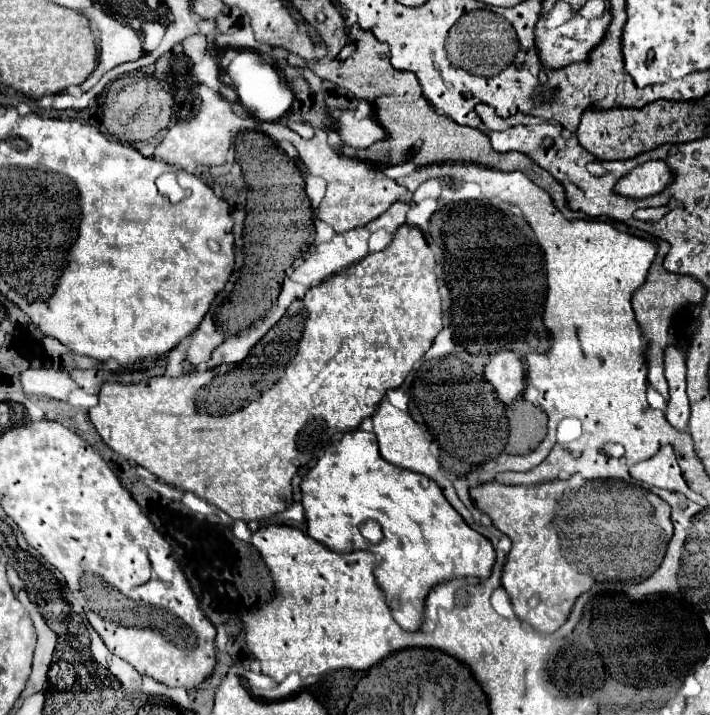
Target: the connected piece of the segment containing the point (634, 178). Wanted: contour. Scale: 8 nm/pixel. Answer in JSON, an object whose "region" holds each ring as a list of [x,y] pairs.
{"region":[[[648,161],[644,165],[632,169],[628,175],[624,175],[616,185],[616,193],[642,199],[642,197],[660,193],[670,181],[672,181],[672,173],[666,167],[666,163]]]}

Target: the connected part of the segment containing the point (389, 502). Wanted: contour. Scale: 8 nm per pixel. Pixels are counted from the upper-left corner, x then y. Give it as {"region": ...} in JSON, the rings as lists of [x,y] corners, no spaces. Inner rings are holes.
{"region":[[[352,429],[342,433],[338,441],[318,459],[318,463],[308,469],[308,473],[302,477],[300,489],[302,489],[302,507],[306,515],[306,529],[308,535],[332,551],[338,553],[348,553],[354,549],[368,549],[376,555],[378,565],[376,565],[376,583],[386,595],[386,605],[390,607],[392,617],[398,621],[402,629],[416,631],[422,625],[422,603],[428,591],[444,581],[444,579],[454,579],[454,577],[476,577],[476,579],[486,579],[490,575],[490,569],[494,565],[496,553],[492,543],[474,531],[472,527],[466,525],[462,515],[446,501],[442,495],[440,487],[430,479],[428,487],[422,485],[422,475],[412,473],[406,469],[398,469],[396,465],[390,465],[384,461],[378,453],[378,443],[376,435],[368,433],[364,429]],[[368,519],[374,519],[382,527],[382,541],[376,545],[370,545],[362,535],[360,535],[360,525]]]}

